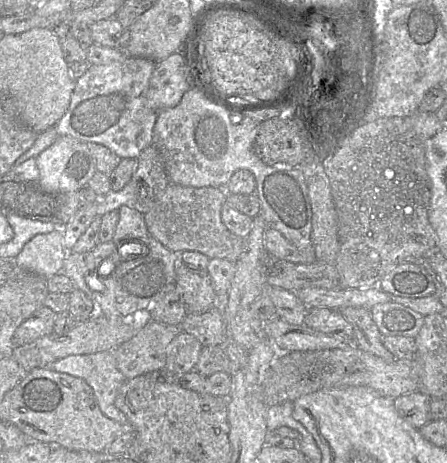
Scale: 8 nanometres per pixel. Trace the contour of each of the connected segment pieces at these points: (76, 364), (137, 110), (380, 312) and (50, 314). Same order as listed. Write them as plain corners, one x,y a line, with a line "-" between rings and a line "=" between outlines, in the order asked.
113,351
70,355
52,361
48,367
84,380
92,388
102,413
129,428
126,415
115,406
118,391
126,378
117,367
=
128,56
123,60
104,65
90,65
76,80
69,107
54,125
59,136
71,136
83,142
98,143
108,147
121,158
137,159
142,150
152,144
157,112
150,108
146,93
156,61
144,57
=
395,302
376,304
369,311
382,336
416,338
425,317
=
46,306
37,309
15,330
14,347
31,344
38,338
52,334
55,317
56,313

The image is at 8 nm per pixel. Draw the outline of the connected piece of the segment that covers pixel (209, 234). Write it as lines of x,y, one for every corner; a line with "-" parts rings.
169,183
162,196
143,215
149,233
176,254
198,251
209,259
222,258
236,262
245,251
245,238
232,234
221,219
226,199
224,188
188,187

